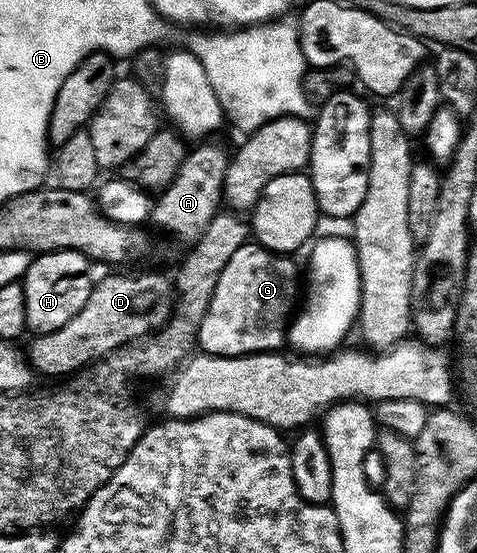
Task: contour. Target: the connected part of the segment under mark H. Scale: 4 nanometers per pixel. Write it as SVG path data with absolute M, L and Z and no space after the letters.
M77 250L40 252L29 261L22 285L26 296L26 324L33 335L54 332L82 312L94 285L91 268L90 260Z

